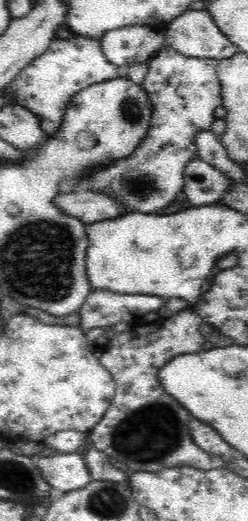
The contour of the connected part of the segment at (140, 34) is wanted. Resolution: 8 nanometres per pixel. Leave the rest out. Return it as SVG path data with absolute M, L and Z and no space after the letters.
M131 25L109 30L102 34L99 41L107 60L119 68L119 77L127 77L124 71L129 64L148 63L165 46L164 32L147 25Z

